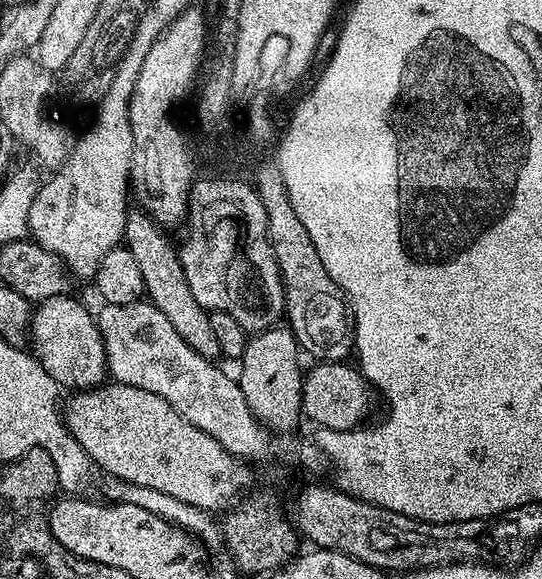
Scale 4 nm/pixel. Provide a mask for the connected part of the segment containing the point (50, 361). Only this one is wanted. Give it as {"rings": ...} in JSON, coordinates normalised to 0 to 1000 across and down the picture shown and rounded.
{"rings":[[[131,508],[92,513],[61,535],[55,606],[113,670],[168,675],[186,667],[199,648],[196,603],[179,546],[133,515]]]}

